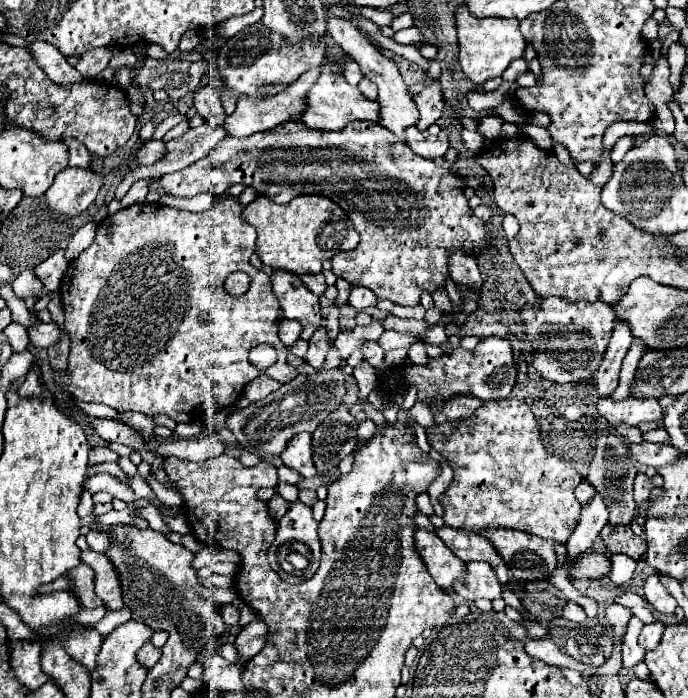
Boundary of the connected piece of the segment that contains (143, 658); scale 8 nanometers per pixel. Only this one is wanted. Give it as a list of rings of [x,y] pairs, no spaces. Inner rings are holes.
[[[147,641],[147,643],[143,645],[143,655],[137,655],[137,661],[139,661],[143,667],[151,669],[151,667],[159,661],[159,657],[161,657],[161,651],[159,651],[157,647],[153,647],[151,641]]]

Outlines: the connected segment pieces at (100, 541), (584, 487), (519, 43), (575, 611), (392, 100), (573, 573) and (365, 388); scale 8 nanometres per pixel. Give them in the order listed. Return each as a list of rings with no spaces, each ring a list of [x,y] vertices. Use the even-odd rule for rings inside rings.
[[[89,531],[89,533],[87,533],[87,543],[89,543],[89,549],[103,553],[103,551],[107,549],[107,545],[109,545],[109,539],[107,539],[103,533]]]
[[[583,479],[579,485],[577,485],[577,489],[575,489],[575,495],[577,495],[577,501],[581,503],[581,505],[585,505],[587,501],[591,501],[591,497],[595,495],[595,489]]]
[[[461,5],[455,11],[455,27],[459,41],[459,65],[467,79],[471,79],[473,83],[485,83],[491,77],[501,77],[513,59],[523,57],[527,43],[519,31],[519,21],[515,19],[479,19],[469,13],[467,5]]]
[[[573,601],[565,603],[565,607],[563,607],[563,617],[569,619],[569,621],[575,621],[575,623],[581,623],[581,621],[587,619],[585,611],[583,611],[577,603],[573,603]]]
[[[325,9],[325,21],[327,21],[327,33],[333,37],[333,41],[343,49],[343,53],[347,53],[351,59],[355,59],[361,67],[361,73],[371,79],[377,89],[379,89],[379,97],[377,97],[377,103],[381,105],[381,117],[379,117],[379,123],[389,129],[391,133],[395,133],[397,137],[403,139],[403,131],[405,127],[409,125],[415,125],[415,117],[419,117],[419,113],[415,113],[415,103],[413,103],[413,97],[407,95],[407,85],[403,83],[401,75],[399,75],[399,69],[397,65],[385,57],[377,47],[371,45],[371,41],[367,37],[363,37],[363,33],[353,25],[351,19],[345,19],[345,17],[337,17],[333,15],[329,9]]]
[[[583,553],[569,569],[571,579],[601,579],[609,573],[611,561],[601,553]]]
[[[361,361],[359,365],[355,365],[353,377],[357,379],[357,385],[359,385],[359,403],[363,403],[363,399],[367,399],[367,395],[379,385],[379,379],[375,375],[375,369],[367,361]]]

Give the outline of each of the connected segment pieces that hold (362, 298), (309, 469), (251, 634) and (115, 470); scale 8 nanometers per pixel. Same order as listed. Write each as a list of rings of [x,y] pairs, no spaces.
[[[353,287],[351,289],[351,295],[349,295],[349,305],[353,305],[355,309],[363,311],[363,309],[369,309],[377,303],[377,297],[375,293],[363,289],[363,287]]]
[[[299,433],[291,437],[291,441],[287,443],[287,449],[281,453],[281,459],[283,459],[283,465],[299,471],[305,479],[315,477],[317,469],[311,459],[311,433]]]
[[[253,619],[239,631],[233,643],[237,649],[239,663],[247,663],[251,657],[255,657],[265,643],[267,643],[267,625],[261,619]]]
[[[99,463],[99,465],[89,465],[91,473],[109,473],[113,475],[117,481],[129,485],[129,477],[125,475],[125,471],[117,465],[117,463]]]

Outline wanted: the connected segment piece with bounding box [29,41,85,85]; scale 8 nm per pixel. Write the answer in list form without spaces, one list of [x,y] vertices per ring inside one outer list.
[[[41,41],[41,43],[31,43],[29,49],[33,51],[39,67],[47,73],[47,77],[53,83],[65,85],[65,83],[85,81],[85,77],[73,65],[69,65],[67,59],[59,51],[51,49],[51,45],[43,45],[43,41]]]

